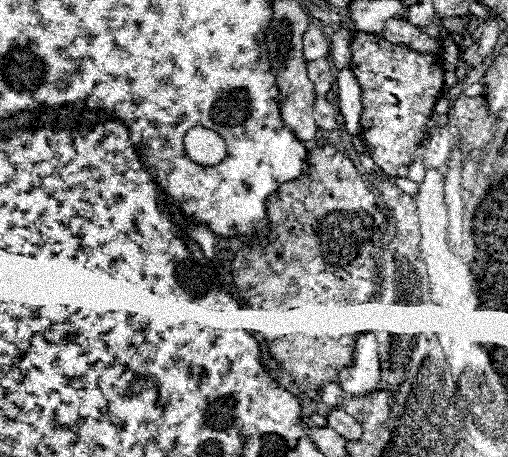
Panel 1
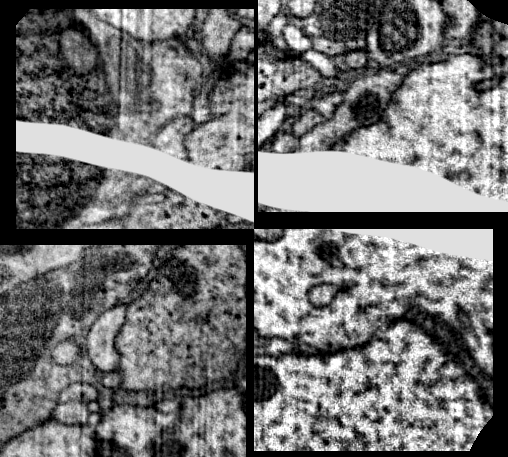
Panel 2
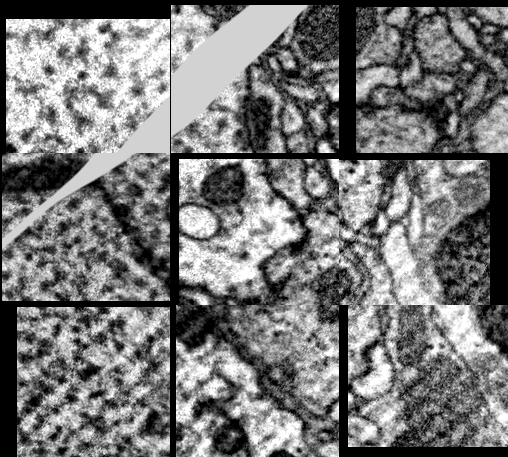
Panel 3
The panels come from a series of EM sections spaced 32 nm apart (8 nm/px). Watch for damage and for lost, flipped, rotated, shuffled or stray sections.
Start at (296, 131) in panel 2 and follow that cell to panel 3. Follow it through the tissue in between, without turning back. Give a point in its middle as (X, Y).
(298, 146)

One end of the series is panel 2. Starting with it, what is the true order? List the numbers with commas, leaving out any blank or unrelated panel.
2, 1, 3

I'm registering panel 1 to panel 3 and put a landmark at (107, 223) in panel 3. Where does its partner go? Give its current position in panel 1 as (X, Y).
(128, 161)

